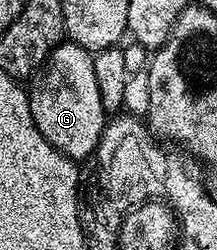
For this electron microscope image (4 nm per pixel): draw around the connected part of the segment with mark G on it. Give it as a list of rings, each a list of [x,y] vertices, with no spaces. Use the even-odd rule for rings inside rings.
[[[65,40],[52,50],[48,61],[35,75],[31,83],[33,86],[30,86],[30,112],[34,116],[34,124],[38,124],[38,132],[73,160],[91,159],[95,155],[106,125],[93,55],[93,51],[82,48],[77,42]]]

